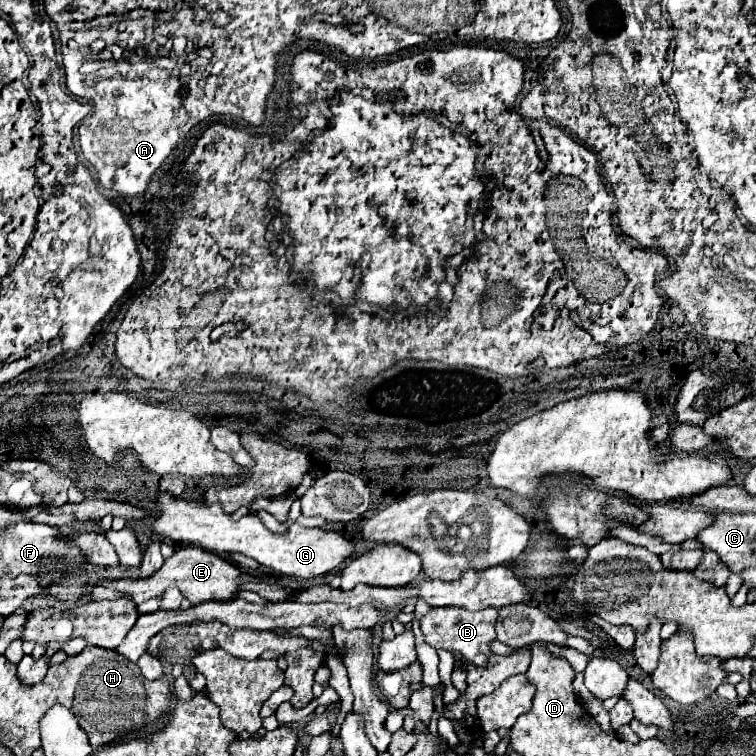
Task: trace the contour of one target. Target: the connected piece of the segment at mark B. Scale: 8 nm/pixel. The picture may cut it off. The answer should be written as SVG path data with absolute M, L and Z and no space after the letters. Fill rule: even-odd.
M489 606L479 612L467 612L463 608L433 608L421 618L421 632L429 646L447 648L449 652L461 654L467 662L475 666L485 666L491 656L489 644L495 640L495 618L499 610Z

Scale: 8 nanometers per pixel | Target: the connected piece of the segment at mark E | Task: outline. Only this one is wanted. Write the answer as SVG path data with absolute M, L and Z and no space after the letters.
M181 546L149 578L137 578L137 580L133 580L133 578L121 578L121 580L101 578L99 586L105 586L109 590L117 590L121 594L127 594L135 604L147 602L147 600L151 600L155 596L161 596L167 588L177 586L181 590L181 594L193 606L197 606L197 604L207 602L207 600L229 600L229 598L233 598L237 594L237 590L239 590L239 582L247 582L247 580L253 580L253 576L241 572L237 566L223 560L221 556L217 556L213 552L207 552L207 550L199 548L199 546Z

